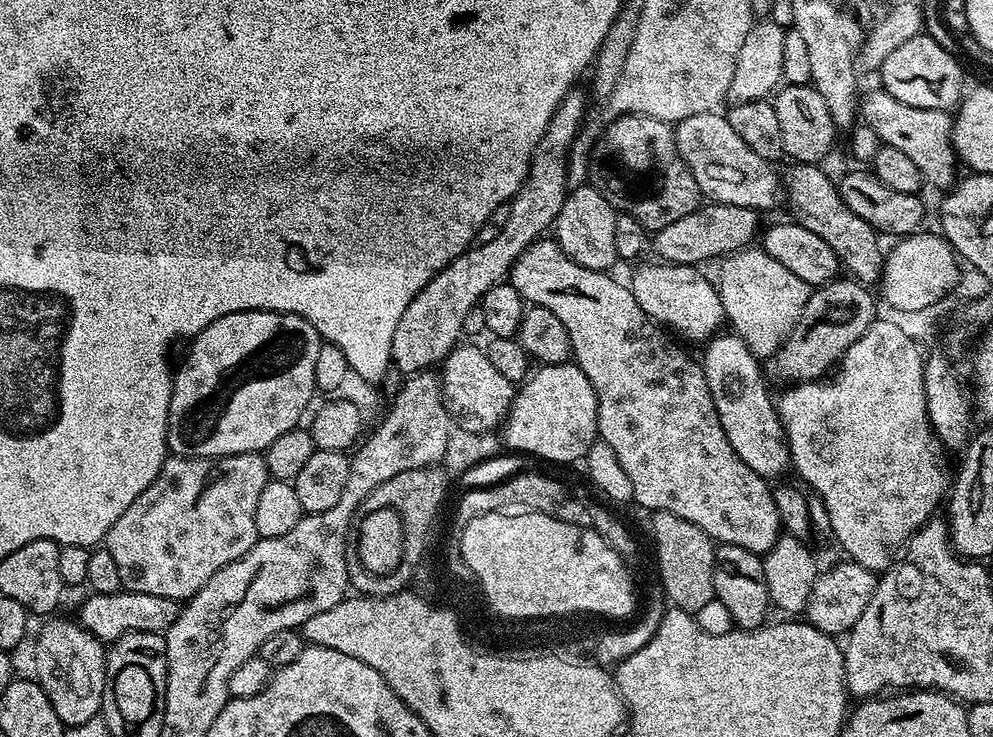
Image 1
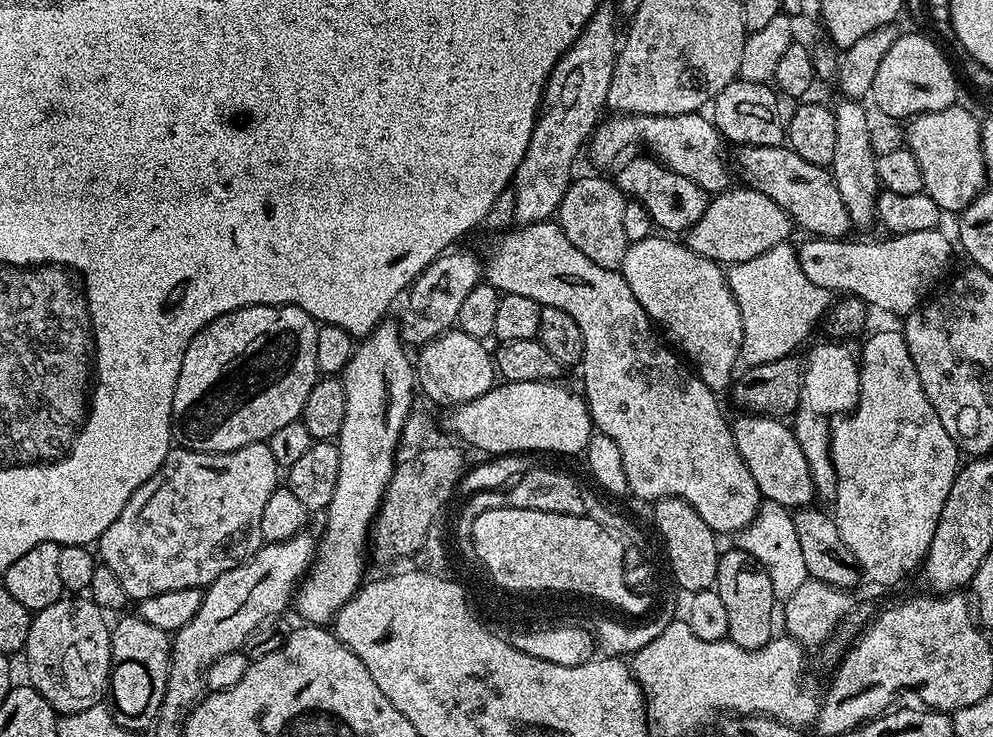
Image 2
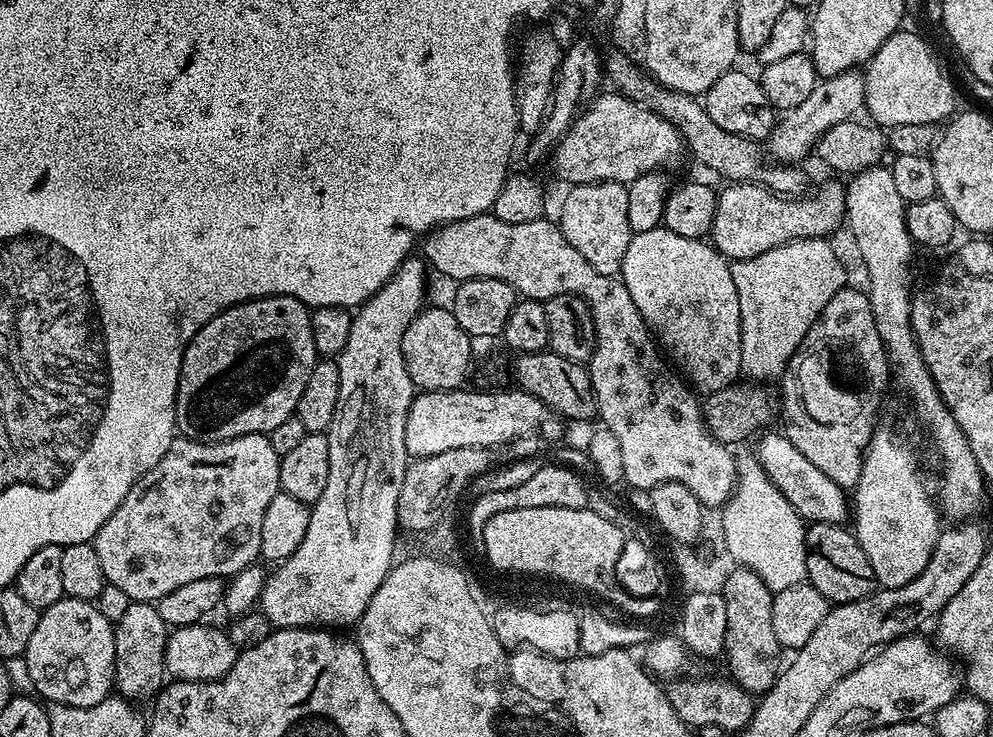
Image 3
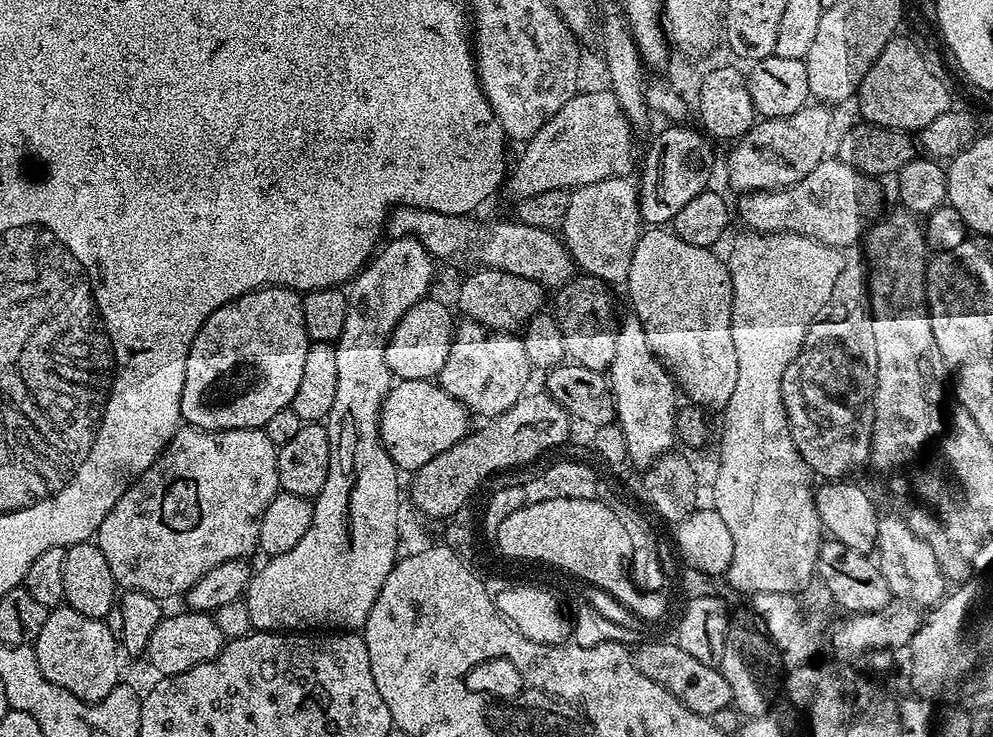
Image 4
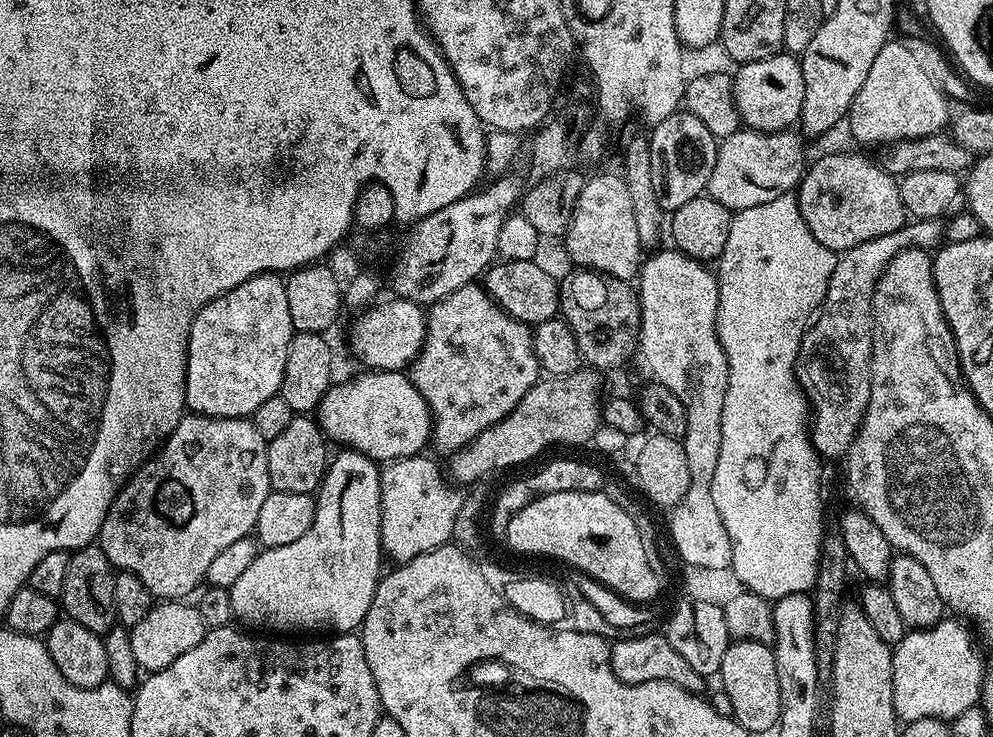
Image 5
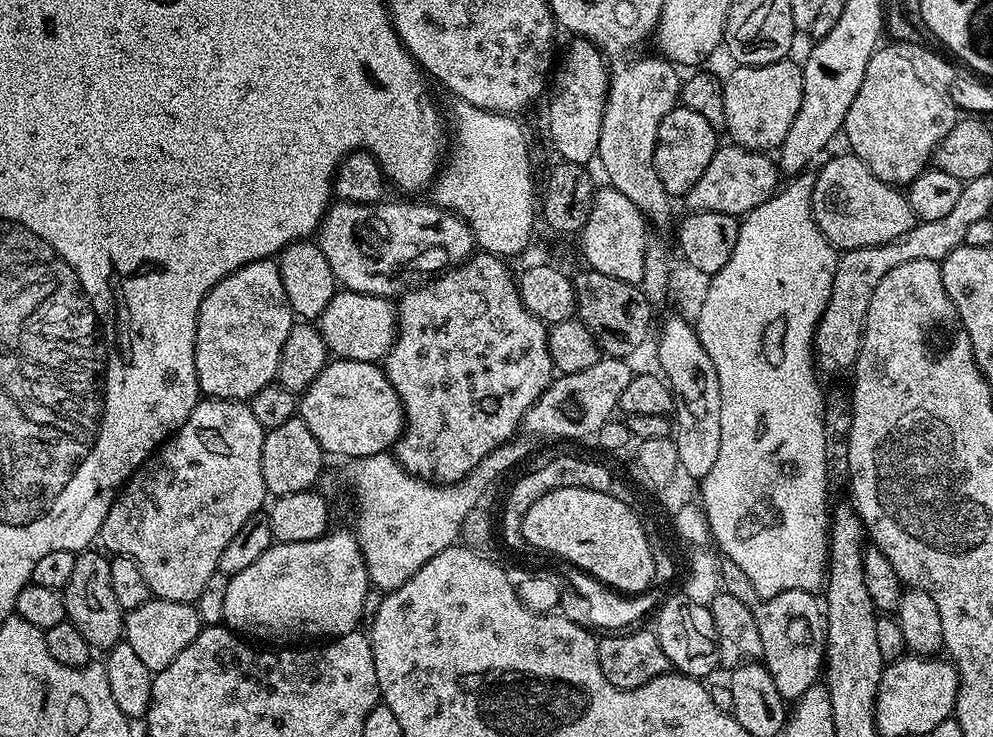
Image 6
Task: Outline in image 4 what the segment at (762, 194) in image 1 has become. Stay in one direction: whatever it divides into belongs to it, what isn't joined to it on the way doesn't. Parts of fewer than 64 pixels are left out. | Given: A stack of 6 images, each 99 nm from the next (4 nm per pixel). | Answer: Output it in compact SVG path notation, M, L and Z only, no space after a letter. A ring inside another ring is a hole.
M577 91L570 102L566 102L566 106L562 106L562 110L558 110L558 114L554 114L554 118L550 118L546 126L523 145L520 161L513 168L511 165L502 185L503 195L508 195L512 202L519 202L546 190L571 190L590 186L590 182L602 182L607 176L628 176L632 168L632 135L633 126L612 91Z

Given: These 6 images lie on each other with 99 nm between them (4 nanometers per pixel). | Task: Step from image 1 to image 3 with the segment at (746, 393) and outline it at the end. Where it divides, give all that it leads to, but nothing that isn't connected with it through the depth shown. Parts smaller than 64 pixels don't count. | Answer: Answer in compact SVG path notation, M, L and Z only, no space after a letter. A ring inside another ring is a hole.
M776 430L765 431L759 437L760 445L754 449L756 460L762 470L766 470L770 482L774 482L778 490L782 490L782 496L790 502L790 506L794 506L801 520L813 524L844 524L847 516L848 519L850 516L849 493L838 486L834 478L826 478L826 474L822 474L822 470L818 470L814 462L809 462L806 454L802 454L802 450L794 446L794 442L790 442L779 431L772 431Z

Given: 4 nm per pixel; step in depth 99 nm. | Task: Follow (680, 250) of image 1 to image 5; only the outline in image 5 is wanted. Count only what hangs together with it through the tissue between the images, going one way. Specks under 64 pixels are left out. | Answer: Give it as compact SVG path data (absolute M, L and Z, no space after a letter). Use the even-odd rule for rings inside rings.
M832 152L829 156L820 156L807 165L803 180L798 185L800 213L810 226L810 234L822 246L834 253L845 252L854 246L862 246L862 242L870 242L870 238L882 238L882 234L894 234L906 222L906 213L902 206L902 194L897 177L881 168L879 163L867 160L864 156L855 156L852 152Z

